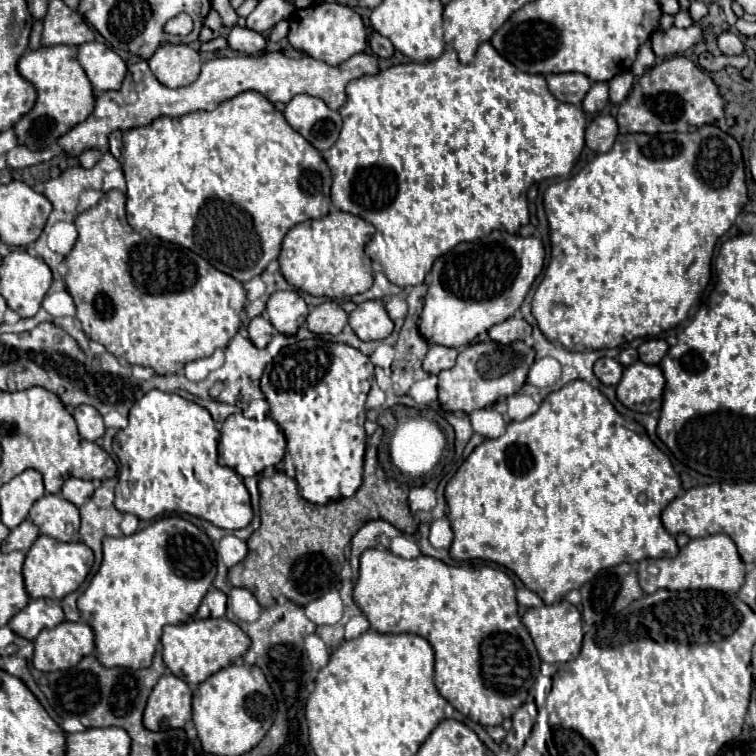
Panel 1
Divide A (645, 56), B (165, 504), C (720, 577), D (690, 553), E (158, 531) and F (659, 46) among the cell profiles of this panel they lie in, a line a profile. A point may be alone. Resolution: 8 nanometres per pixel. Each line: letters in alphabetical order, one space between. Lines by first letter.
A
B
C D
E
F

